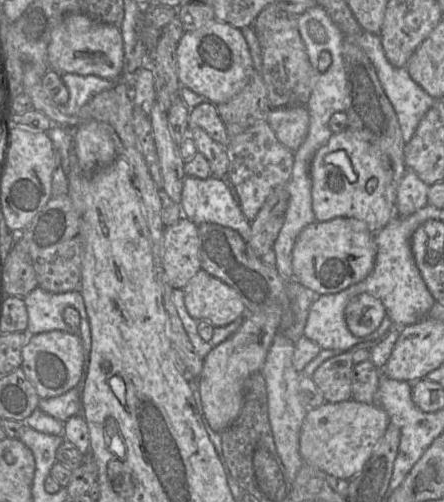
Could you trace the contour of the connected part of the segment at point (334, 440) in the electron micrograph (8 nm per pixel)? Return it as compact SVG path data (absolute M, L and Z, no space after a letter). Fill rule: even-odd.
M351 398L346 401L324 402L319 407L309 408L300 433L299 452L304 463L312 465L326 474L339 479L351 480L369 460L381 441L390 422L387 412L378 404L358 402Z

